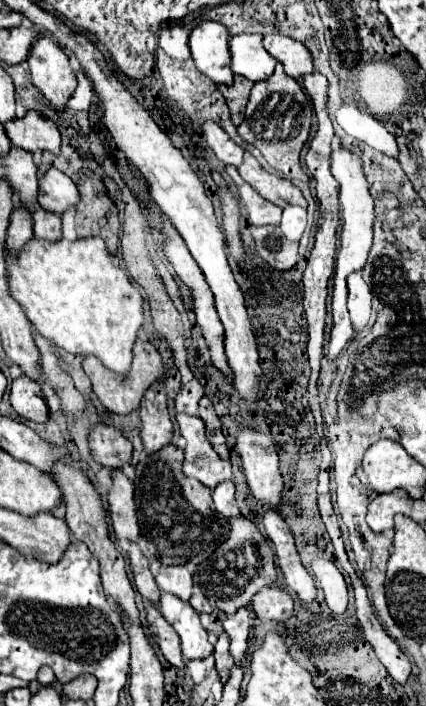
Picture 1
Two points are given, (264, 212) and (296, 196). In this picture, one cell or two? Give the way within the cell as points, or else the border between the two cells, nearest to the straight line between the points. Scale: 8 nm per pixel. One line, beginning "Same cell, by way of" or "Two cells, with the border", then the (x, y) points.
Two cells, with the border (237, 166), (239, 174), (244, 181), (247, 181), (256, 189), (264, 199), (271, 201), (274, 205), (278, 205), (283, 210)

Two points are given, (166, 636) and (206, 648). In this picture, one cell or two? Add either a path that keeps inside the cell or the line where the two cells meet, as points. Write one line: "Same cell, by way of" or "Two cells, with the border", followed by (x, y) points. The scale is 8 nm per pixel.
Two cells, with the border (158, 607), (166, 621), (178, 633), (182, 655), (186, 661)

